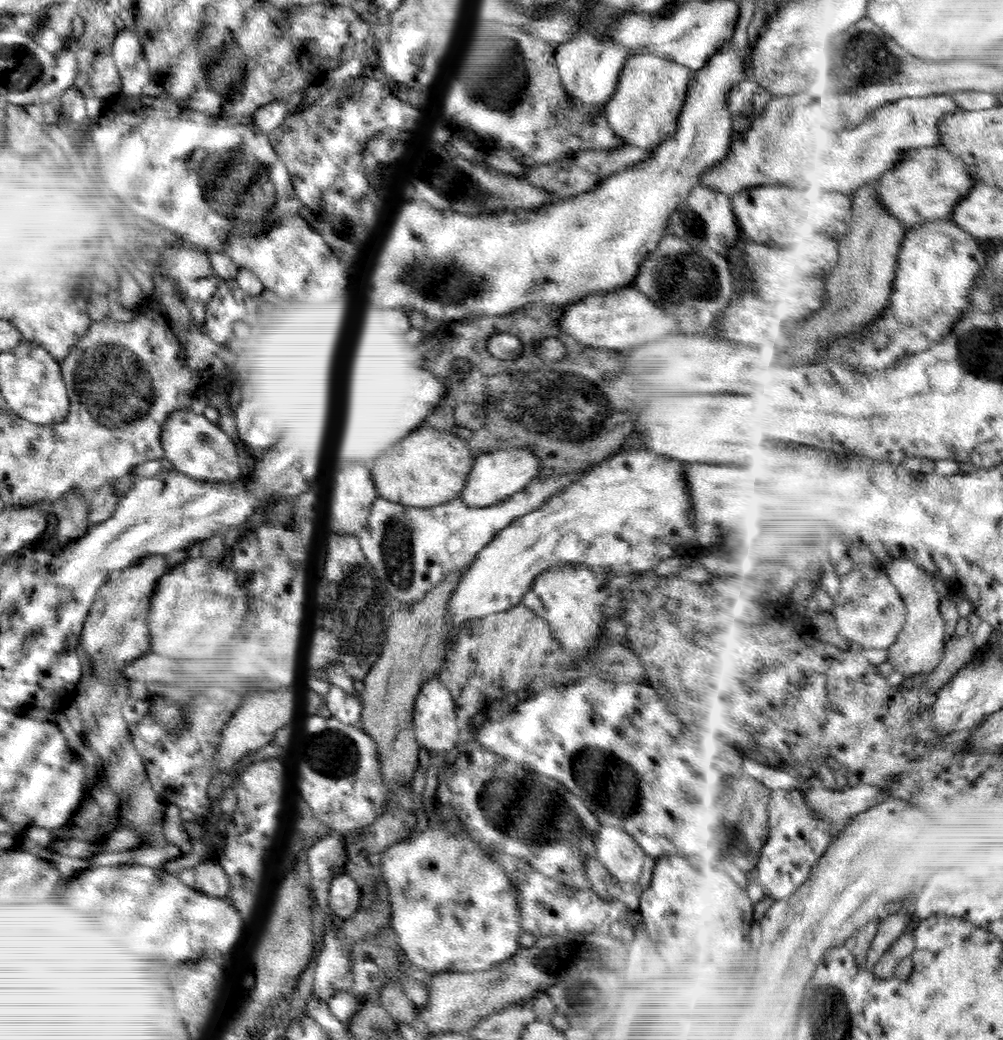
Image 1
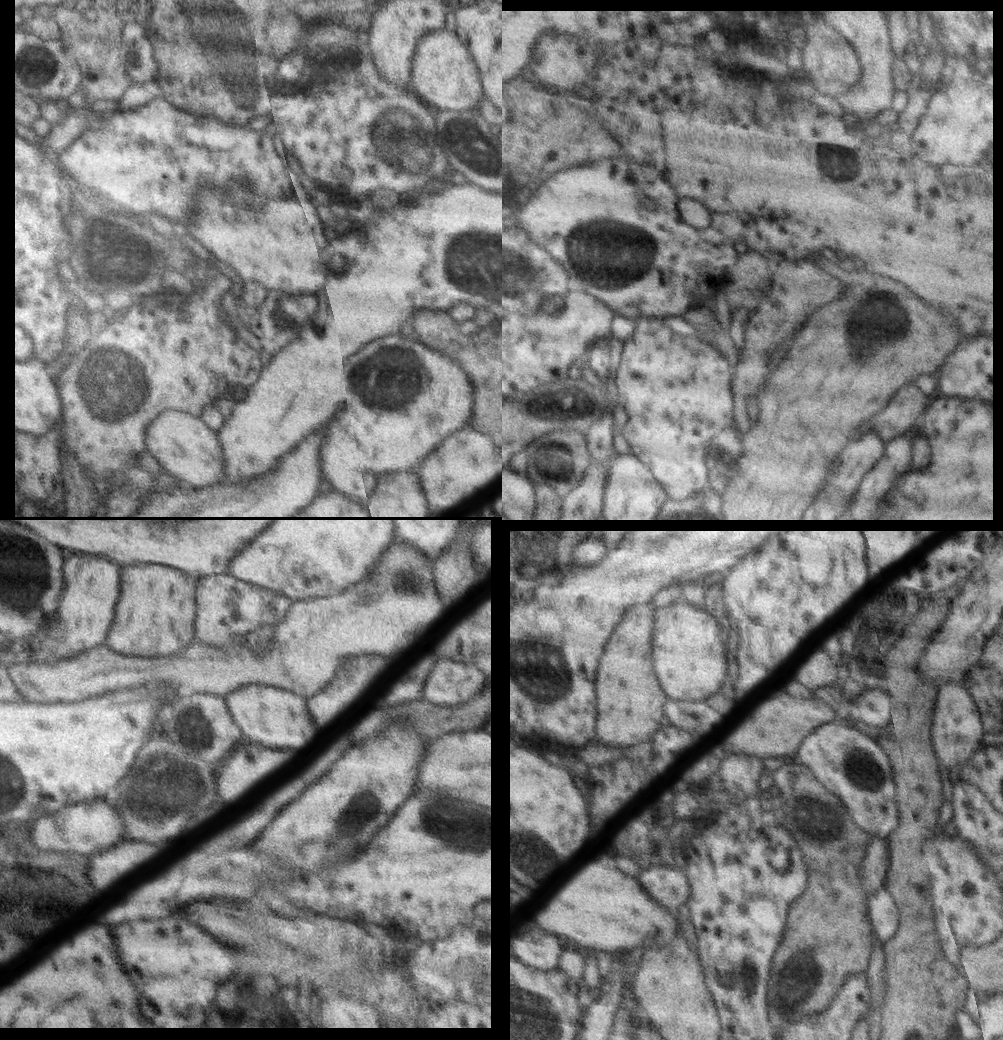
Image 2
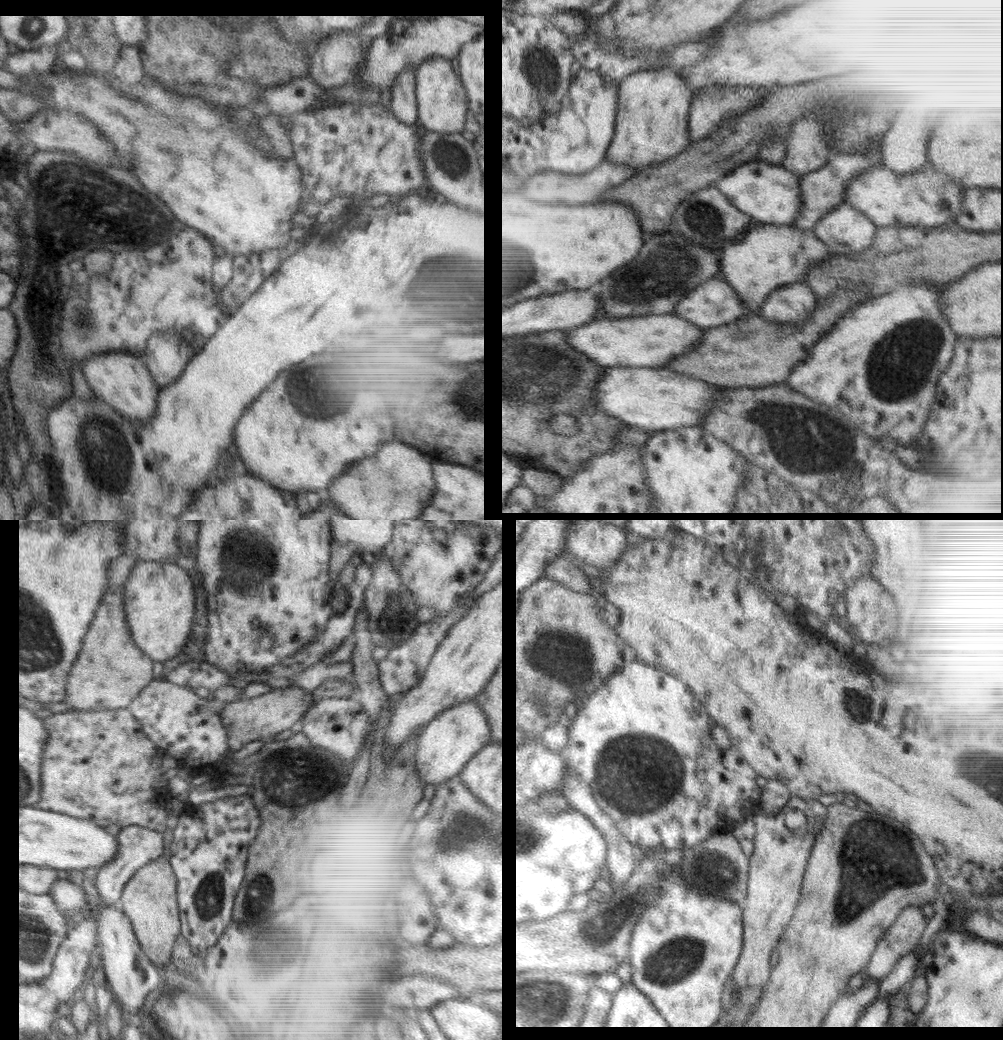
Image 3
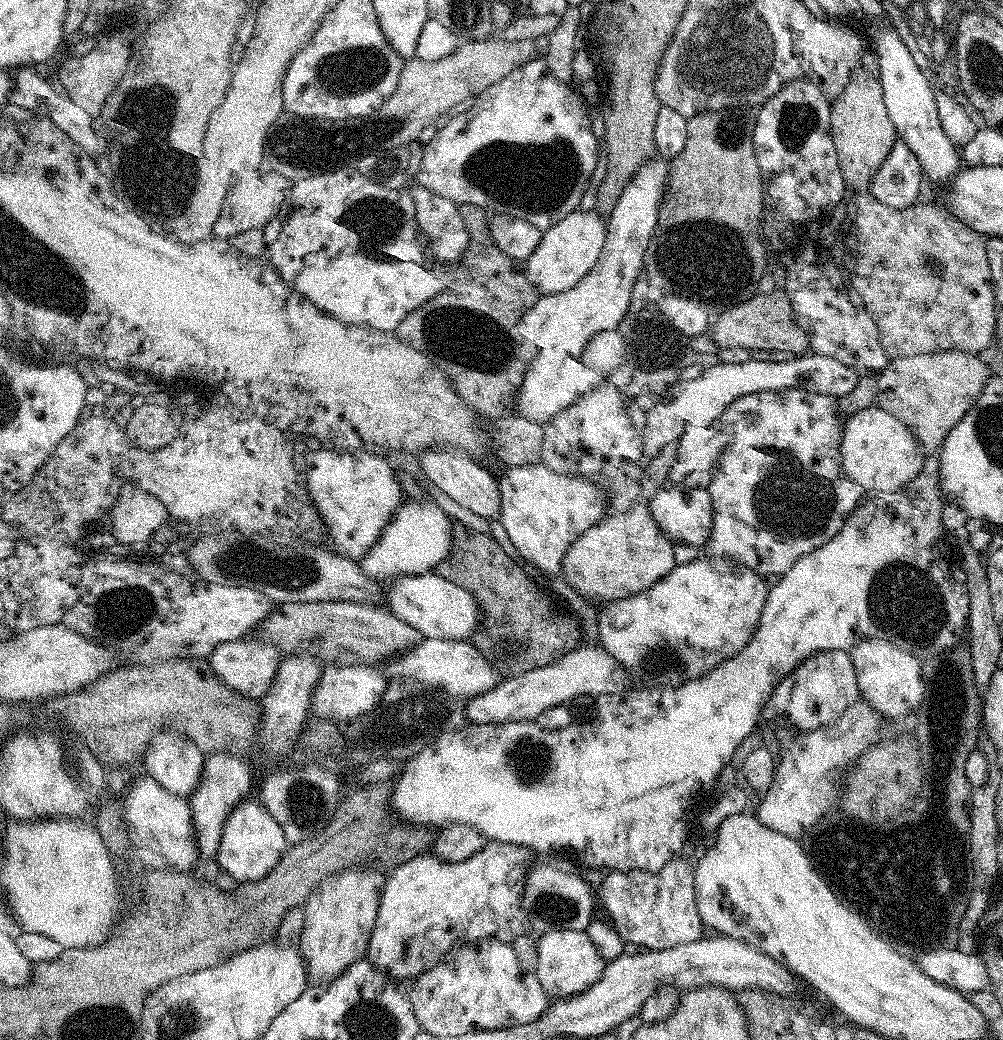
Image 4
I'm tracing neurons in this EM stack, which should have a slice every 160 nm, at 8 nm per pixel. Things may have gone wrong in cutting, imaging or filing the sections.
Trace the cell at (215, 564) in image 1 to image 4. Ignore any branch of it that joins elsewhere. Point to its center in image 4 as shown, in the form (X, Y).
(882, 457)

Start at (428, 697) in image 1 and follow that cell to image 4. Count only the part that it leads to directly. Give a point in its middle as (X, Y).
(566, 250)

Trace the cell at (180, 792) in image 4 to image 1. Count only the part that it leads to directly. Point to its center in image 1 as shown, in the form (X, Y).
(831, 213)

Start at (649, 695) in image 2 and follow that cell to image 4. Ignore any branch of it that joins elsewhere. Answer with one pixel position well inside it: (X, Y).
(929, 391)

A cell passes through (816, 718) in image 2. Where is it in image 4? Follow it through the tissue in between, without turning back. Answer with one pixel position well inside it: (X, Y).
(764, 322)

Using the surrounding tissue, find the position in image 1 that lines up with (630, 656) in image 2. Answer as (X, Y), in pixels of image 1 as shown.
(112, 618)

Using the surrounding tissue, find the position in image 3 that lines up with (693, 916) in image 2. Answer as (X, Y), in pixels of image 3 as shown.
(174, 857)

